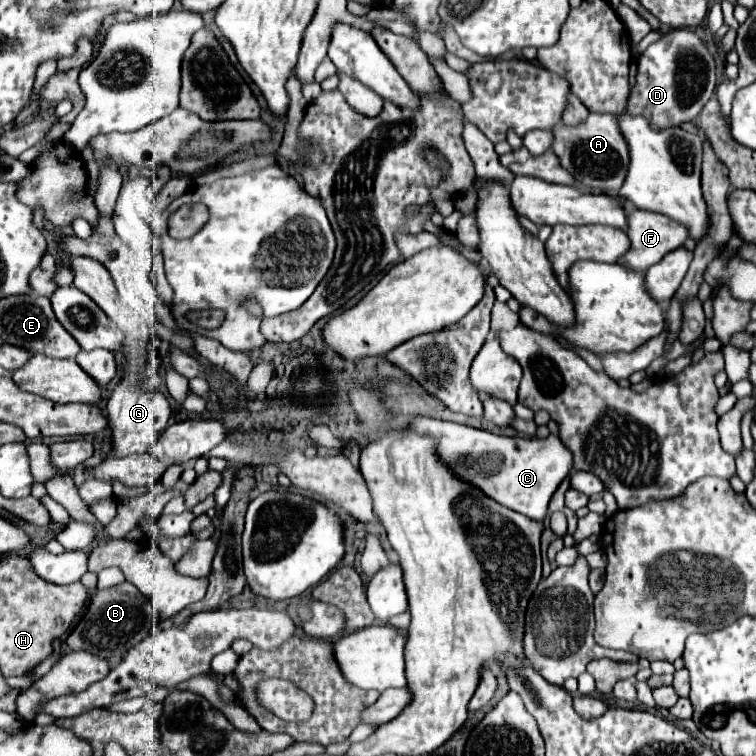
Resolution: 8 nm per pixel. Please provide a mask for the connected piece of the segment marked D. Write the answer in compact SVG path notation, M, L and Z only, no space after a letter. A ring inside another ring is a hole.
M672 29L666 31L666 35L660 41L652 43L642 53L638 61L636 83L628 97L628 111L630 115L642 115L644 119L650 119L654 127L674 127L686 121L694 121L698 117L698 111L702 111L702 107L714 95L714 85L716 85L716 59L706 47L706 43L688 29Z

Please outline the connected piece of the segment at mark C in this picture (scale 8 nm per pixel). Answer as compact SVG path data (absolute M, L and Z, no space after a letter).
M414 417L412 429L436 439L438 457L454 471L454 475L458 475L458 479L478 487L496 503L534 521L542 521L546 517L552 493L574 467L570 449L560 441L558 435L550 435L548 439L504 437L432 417Z

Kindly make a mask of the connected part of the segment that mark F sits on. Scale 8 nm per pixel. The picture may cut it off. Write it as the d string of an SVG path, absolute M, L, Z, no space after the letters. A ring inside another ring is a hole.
M630 211L630 223L626 229L628 237L630 237L630 251L626 255L622 255L622 259L618 259L618 263L630 271L646 271L650 265L658 263L666 253L678 249L686 239L688 239L688 231L684 225L676 223L674 219L660 215L660 213L652 213L652 211Z

